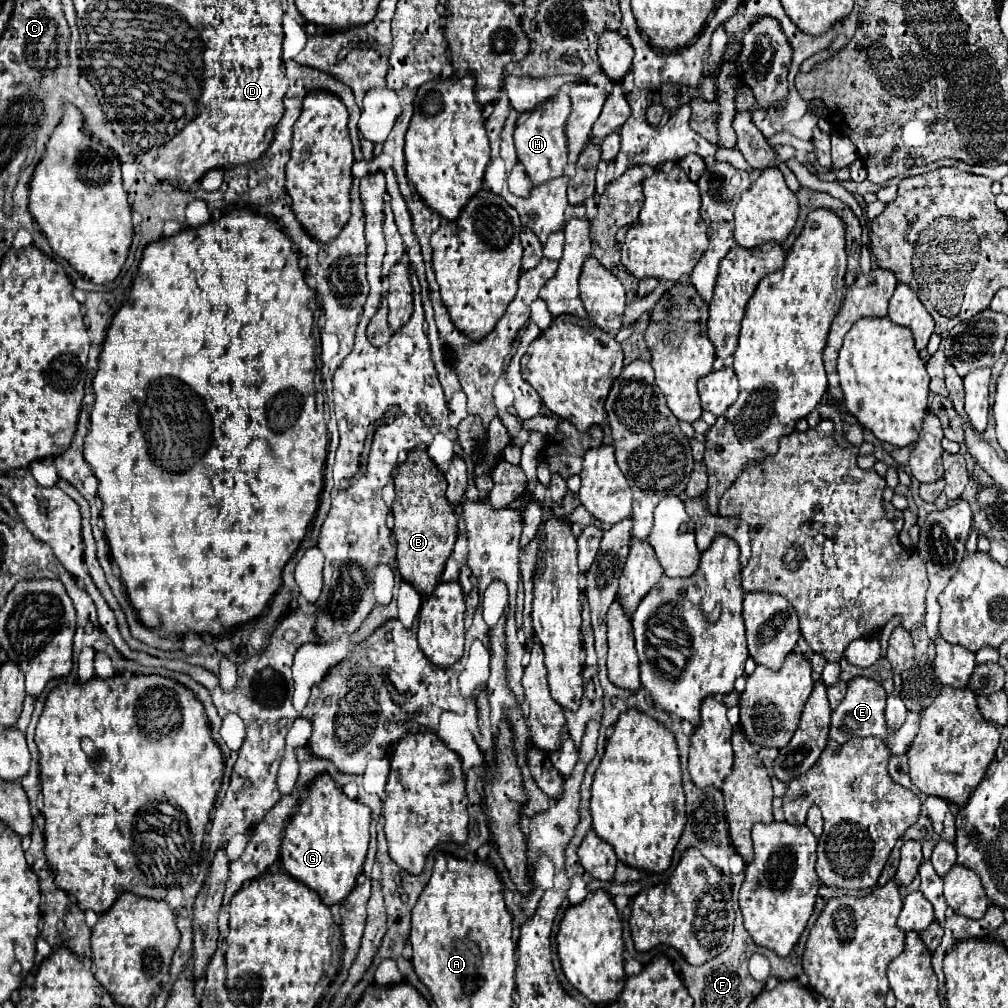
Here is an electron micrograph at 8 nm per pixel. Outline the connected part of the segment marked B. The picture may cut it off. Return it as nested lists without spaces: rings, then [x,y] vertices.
[[[415,448],[407,454],[407,460],[399,464],[399,472],[395,476],[395,500],[391,508],[395,518],[393,534],[397,540],[397,568],[403,580],[411,580],[423,596],[431,594],[439,582],[457,538],[457,518],[453,506],[445,498],[445,488],[445,476],[437,470],[427,450]]]

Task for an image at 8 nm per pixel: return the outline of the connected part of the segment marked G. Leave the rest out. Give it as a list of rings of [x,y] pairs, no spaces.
[[[325,772],[317,776],[307,790],[307,798],[299,802],[297,812],[285,828],[281,842],[281,862],[287,874],[315,890],[323,904],[331,906],[349,896],[357,876],[363,872],[363,860],[369,846],[371,810],[341,792],[341,788]]]

